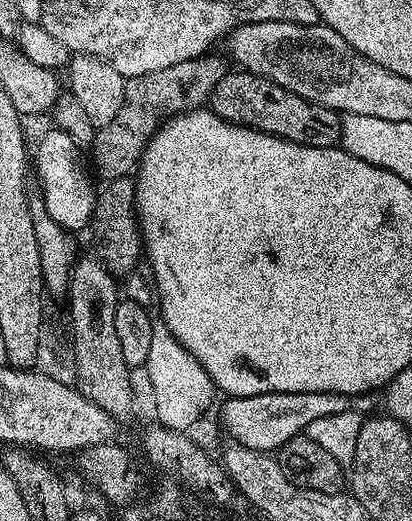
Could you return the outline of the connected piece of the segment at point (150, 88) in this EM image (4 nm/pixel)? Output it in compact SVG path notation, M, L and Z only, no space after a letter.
M213 54L186 59L177 65L169 65L169 69L157 69L124 82L123 100L121 109L117 109L117 117L113 117L109 125L96 130L95 140L89 148L90 162L95 162L95 171L100 175L100 180L128 178L136 170L151 136L166 120L188 110L189 105L203 105L210 100L217 81L221 81L221 77L229 70L224 56Z

